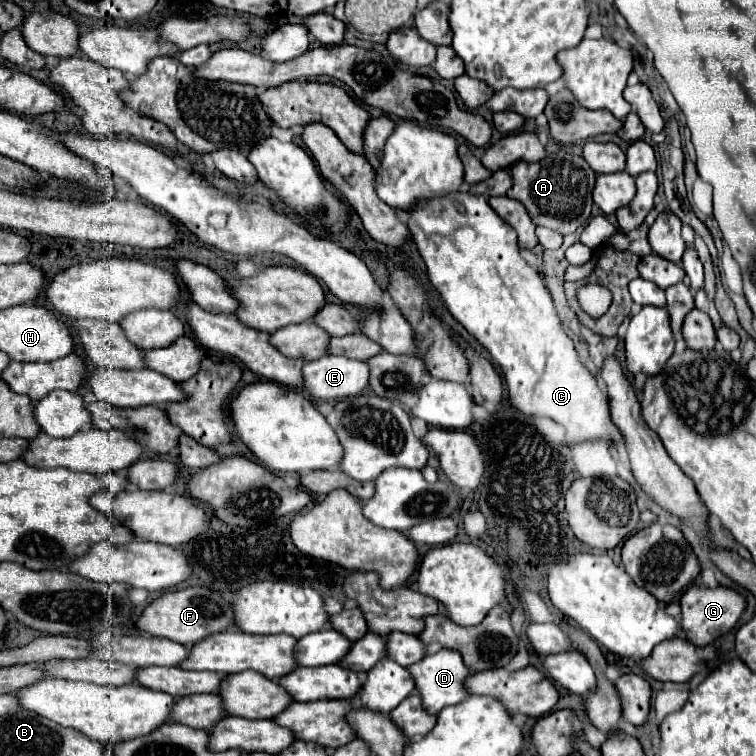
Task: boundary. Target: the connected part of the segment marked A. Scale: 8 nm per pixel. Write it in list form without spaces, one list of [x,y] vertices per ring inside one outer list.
[[[560,148],[558,152],[546,154],[546,158],[540,162],[518,162],[510,168],[510,172],[514,186],[510,188],[508,196],[524,204],[534,224],[546,226],[560,234],[572,234],[590,220],[596,174],[592,168],[588,168],[582,156]]]

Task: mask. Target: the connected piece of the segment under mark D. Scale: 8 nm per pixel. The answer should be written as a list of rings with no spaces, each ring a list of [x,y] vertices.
[[[438,650],[436,654],[426,654],[420,662],[410,666],[408,670],[416,680],[422,704],[430,714],[438,714],[442,708],[460,704],[462,700],[466,700],[466,696],[470,696],[470,692],[466,690],[466,678],[470,670],[466,668],[466,664],[462,664],[462,656],[458,656],[458,652],[454,650]]]

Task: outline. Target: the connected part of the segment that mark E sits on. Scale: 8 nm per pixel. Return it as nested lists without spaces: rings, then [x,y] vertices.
[[[328,354],[304,364],[304,388],[310,396],[320,400],[358,396],[368,386],[368,380],[368,364],[346,356]]]

